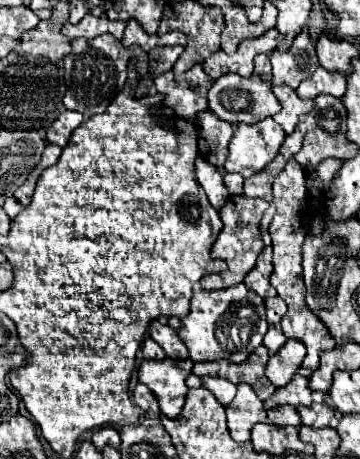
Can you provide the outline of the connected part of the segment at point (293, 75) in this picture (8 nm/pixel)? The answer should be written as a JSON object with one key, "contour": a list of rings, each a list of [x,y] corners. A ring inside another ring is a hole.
{"contour":[[[307,28],[301,30],[291,48],[287,52],[271,52],[271,64],[273,64],[273,84],[289,84],[291,88],[297,88],[305,78],[309,78],[317,68],[317,52],[315,42],[311,40]]]}

